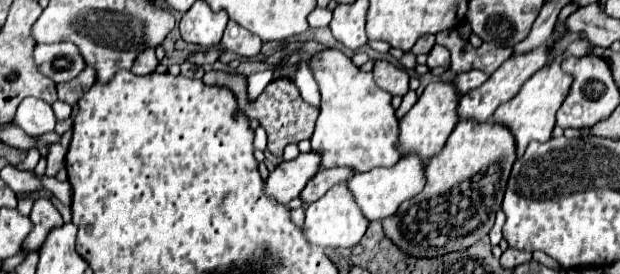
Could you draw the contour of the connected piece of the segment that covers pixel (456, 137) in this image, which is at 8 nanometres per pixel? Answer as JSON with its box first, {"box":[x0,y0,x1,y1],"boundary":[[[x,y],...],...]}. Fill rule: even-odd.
{"box":[382,119,516,257],"boundary":[[[460,119],[444,149],[426,165],[426,185],[416,197],[404,201],[392,217],[382,221],[386,237],[410,257],[442,257],[478,243],[494,225],[496,211],[502,207],[506,179],[516,161],[514,137],[506,127]],[[472,201],[488,201],[486,225],[470,225]]]}

